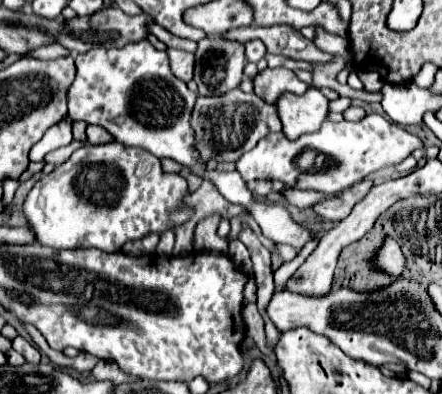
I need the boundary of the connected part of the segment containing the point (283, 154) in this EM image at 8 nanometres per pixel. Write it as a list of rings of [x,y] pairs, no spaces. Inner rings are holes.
[[[365,115],[365,119],[357,123],[325,121],[319,131],[301,135],[295,141],[287,139],[283,133],[267,135],[237,161],[237,171],[245,181],[267,179],[267,181],[281,181],[293,189],[315,189],[323,193],[337,193],[341,189],[359,183],[363,177],[367,177],[369,173],[381,167],[403,161],[405,157],[411,155],[413,149],[421,147],[423,145],[417,135],[407,133],[405,129],[383,119],[381,115]],[[307,149],[313,149],[317,155],[325,155],[321,169],[317,169],[315,165],[309,169],[299,167],[299,159]]]

